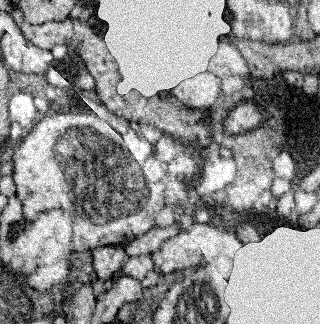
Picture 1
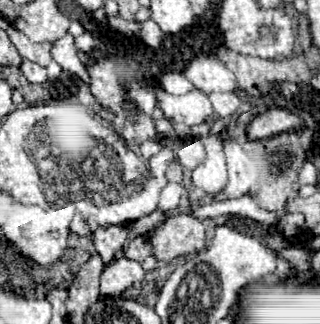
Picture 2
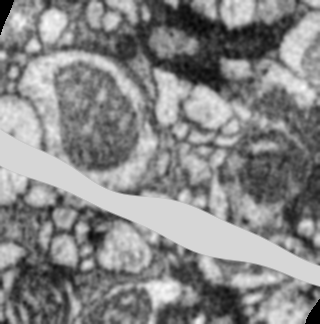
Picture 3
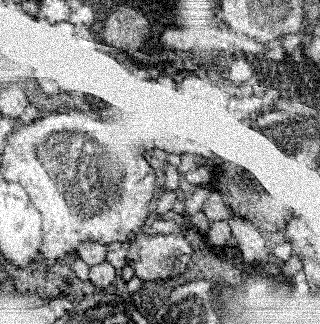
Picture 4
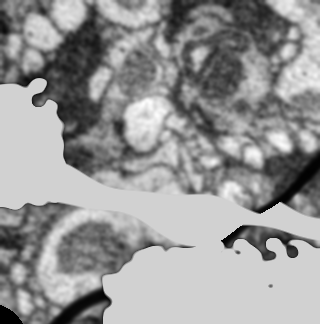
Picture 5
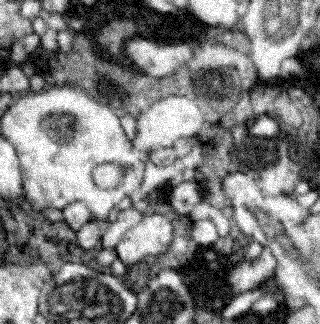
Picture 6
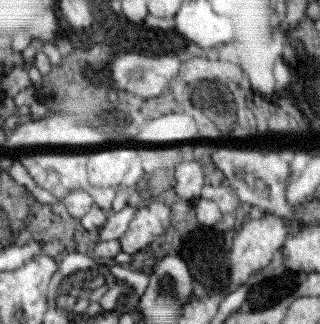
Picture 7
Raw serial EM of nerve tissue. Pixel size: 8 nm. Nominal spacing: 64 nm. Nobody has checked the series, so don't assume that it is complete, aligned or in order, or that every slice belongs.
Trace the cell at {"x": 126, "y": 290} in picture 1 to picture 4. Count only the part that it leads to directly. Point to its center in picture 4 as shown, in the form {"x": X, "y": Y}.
{"x": 102, "y": 275}

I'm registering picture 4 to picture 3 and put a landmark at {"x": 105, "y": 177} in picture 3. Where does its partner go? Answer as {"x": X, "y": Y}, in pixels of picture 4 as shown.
{"x": 118, "y": 225}

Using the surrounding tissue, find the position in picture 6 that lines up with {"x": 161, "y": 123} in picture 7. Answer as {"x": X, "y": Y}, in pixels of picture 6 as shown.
{"x": 163, "y": 106}

